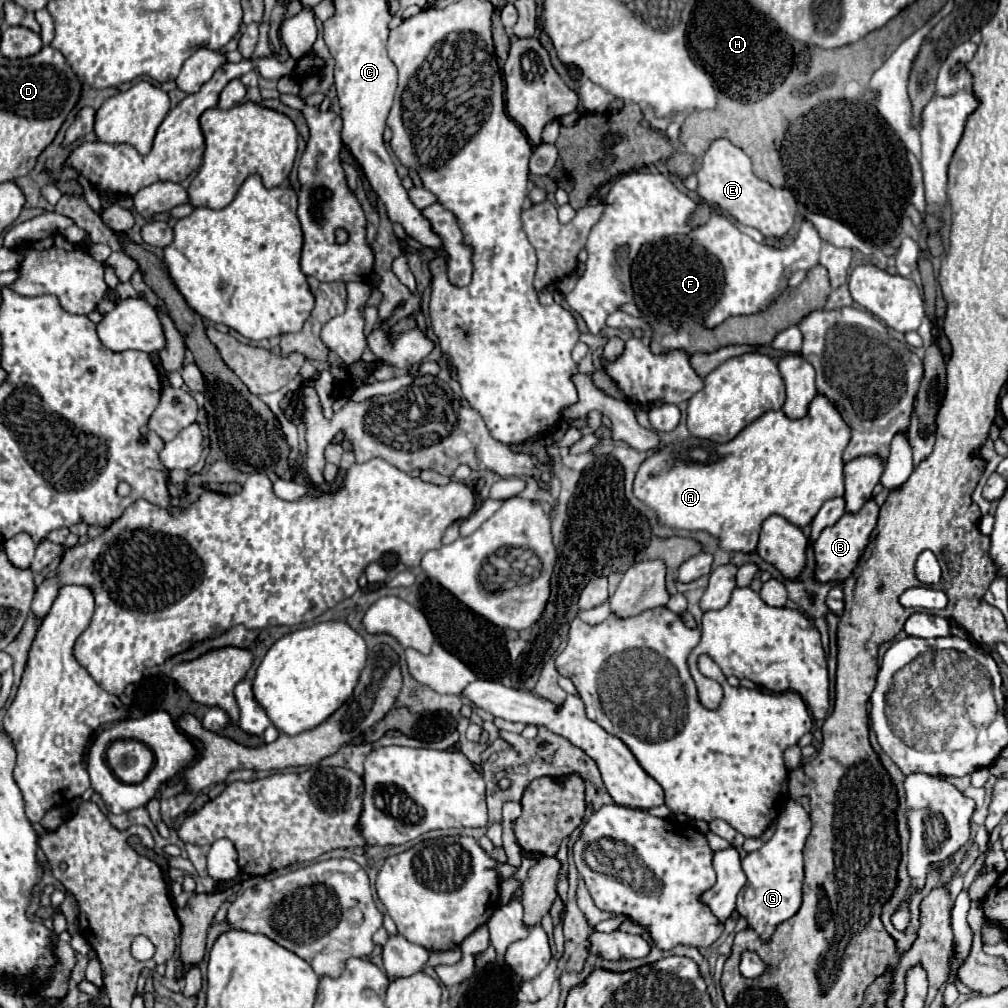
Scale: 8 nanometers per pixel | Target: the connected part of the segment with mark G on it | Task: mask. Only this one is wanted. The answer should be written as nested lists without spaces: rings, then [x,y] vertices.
[[[787,802],[779,816],[777,830],[769,842],[759,850],[749,852],[743,858],[743,870],[747,874],[747,884],[737,896],[737,912],[747,918],[749,926],[767,940],[775,926],[791,918],[801,906],[801,884],[803,884],[803,846],[811,832],[811,822],[807,812],[797,802]]]

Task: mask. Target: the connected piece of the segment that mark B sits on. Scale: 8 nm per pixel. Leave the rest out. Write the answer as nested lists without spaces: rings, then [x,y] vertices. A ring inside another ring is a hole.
[[[871,498],[865,502],[865,506],[859,512],[845,512],[837,524],[825,528],[821,532],[821,536],[815,542],[815,580],[819,584],[829,584],[829,582],[837,582],[843,584],[845,580],[849,580],[849,576],[853,576],[859,560],[863,558],[865,548],[871,542],[871,534],[877,526],[877,518],[879,518],[879,504]]]

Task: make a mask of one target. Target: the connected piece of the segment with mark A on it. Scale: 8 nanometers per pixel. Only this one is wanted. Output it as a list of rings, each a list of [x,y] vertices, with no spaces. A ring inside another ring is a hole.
[[[817,394],[803,418],[793,420],[787,418],[783,410],[769,410],[755,422],[745,426],[731,442],[715,444],[711,440],[691,436],[679,444],[661,448],[641,464],[635,476],[633,492],[643,504],[657,510],[659,520],[665,526],[707,530],[719,538],[721,548],[727,552],[755,552],[759,528],[767,516],[779,514],[791,524],[803,528],[813,520],[825,500],[843,496],[843,452],[849,444],[849,438],[849,426],[845,424],[845,420],[841,420],[837,408],[829,404],[827,396]]]

